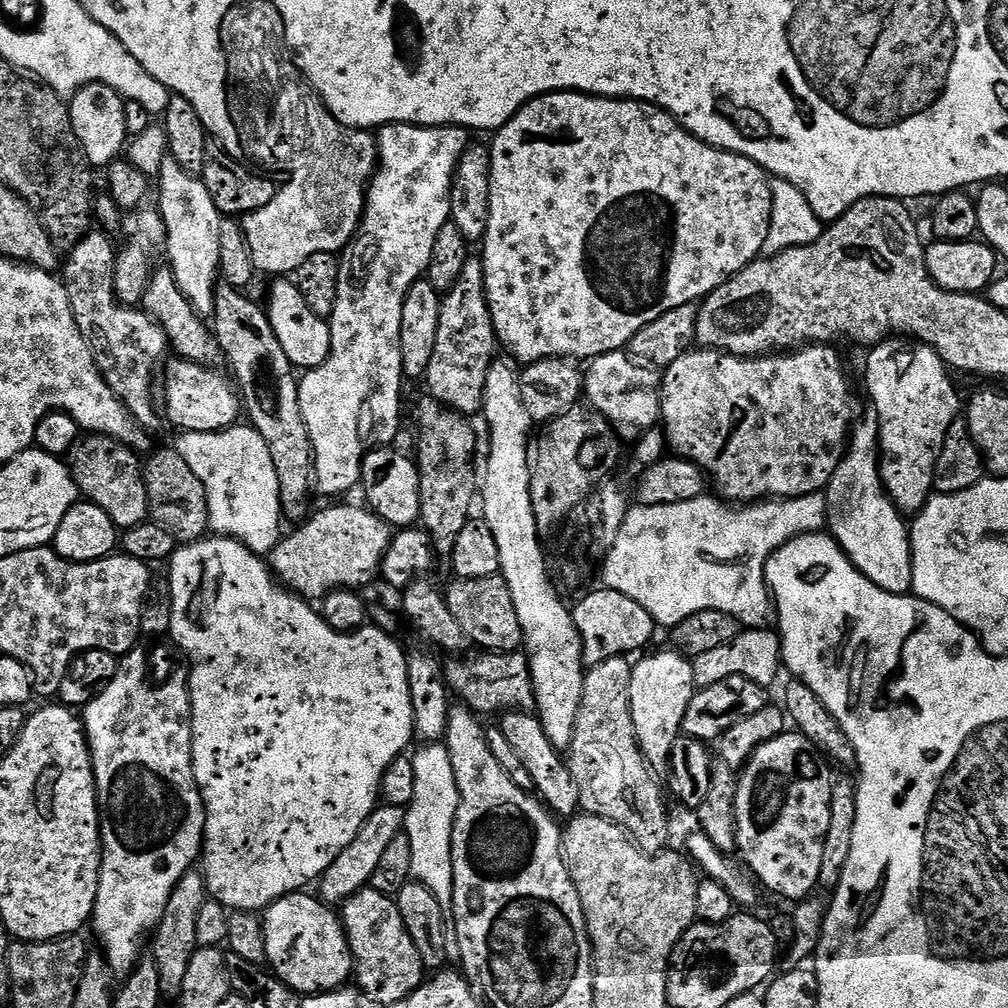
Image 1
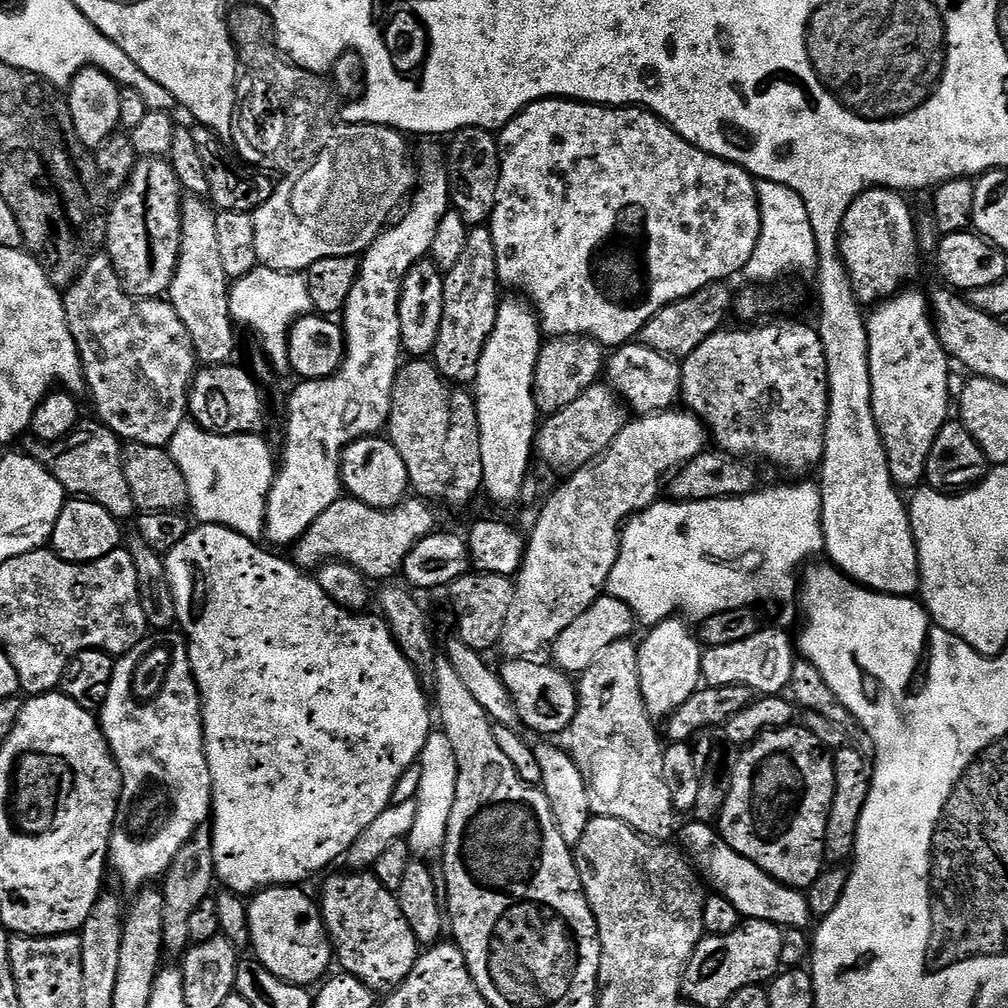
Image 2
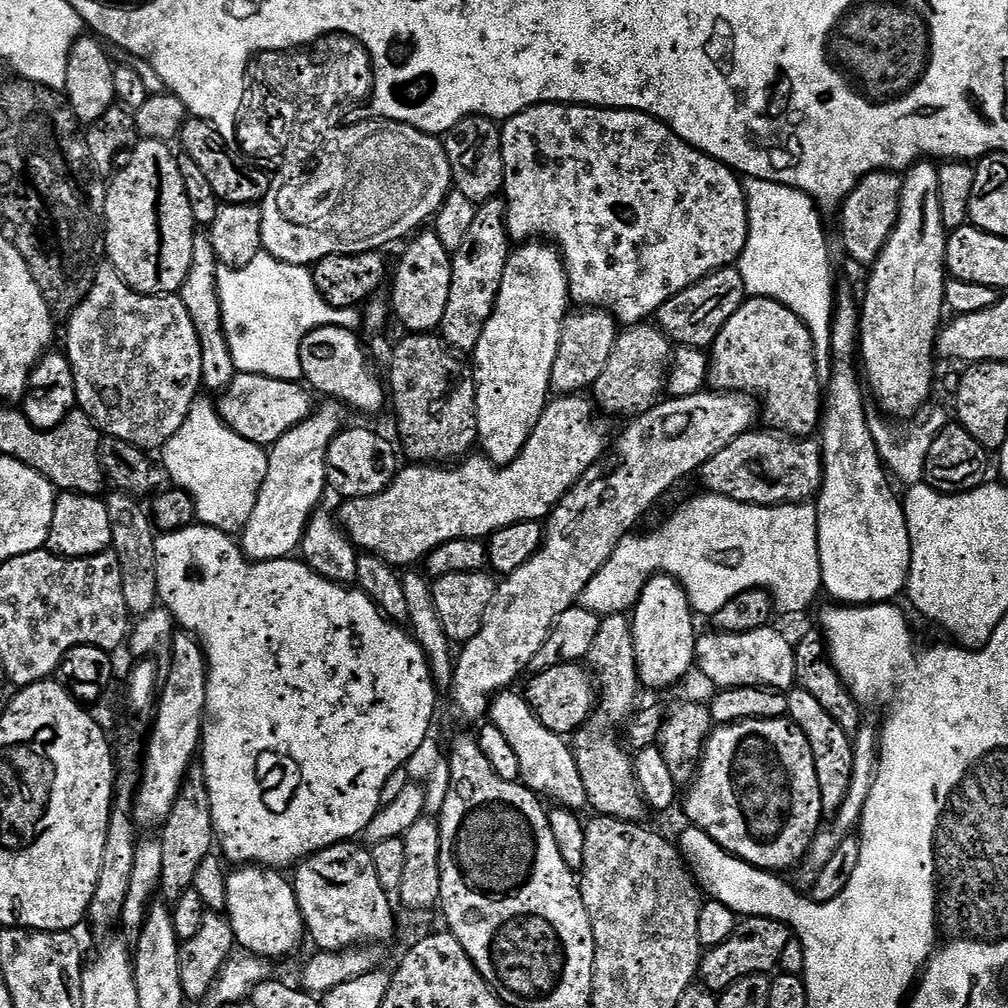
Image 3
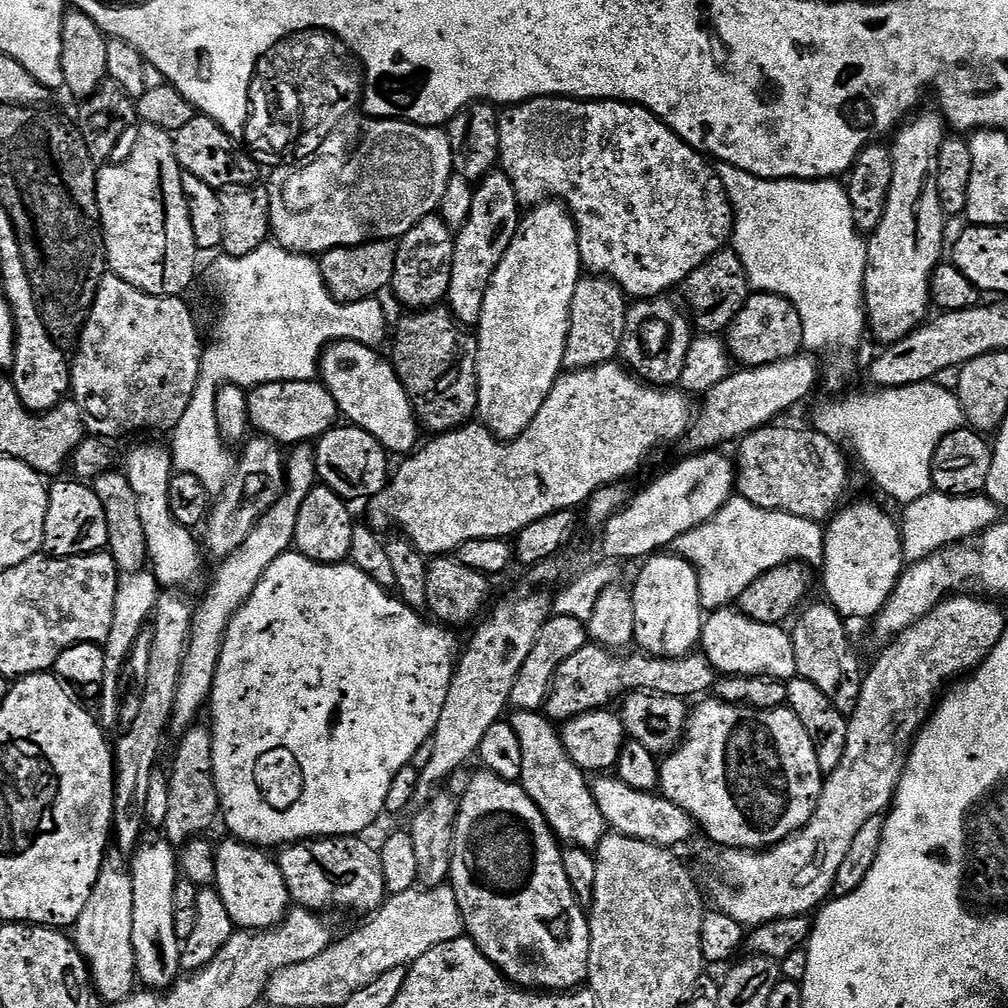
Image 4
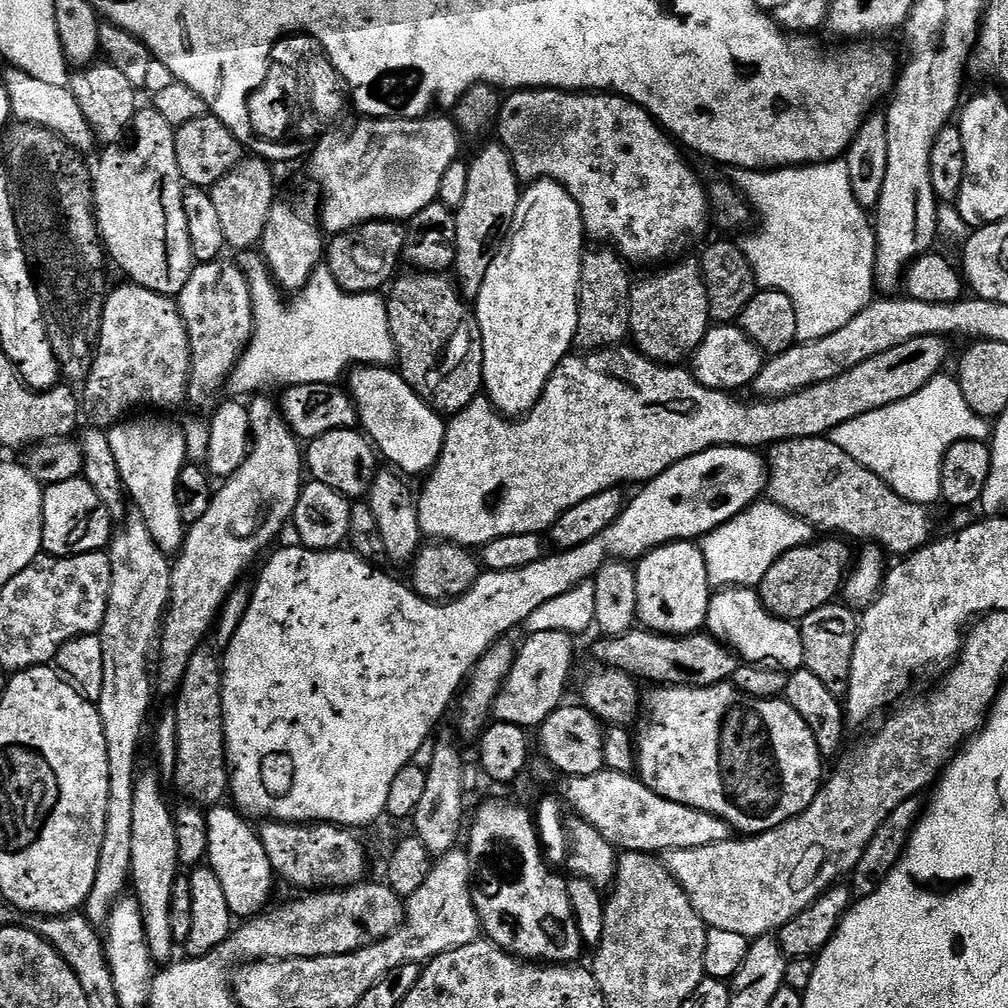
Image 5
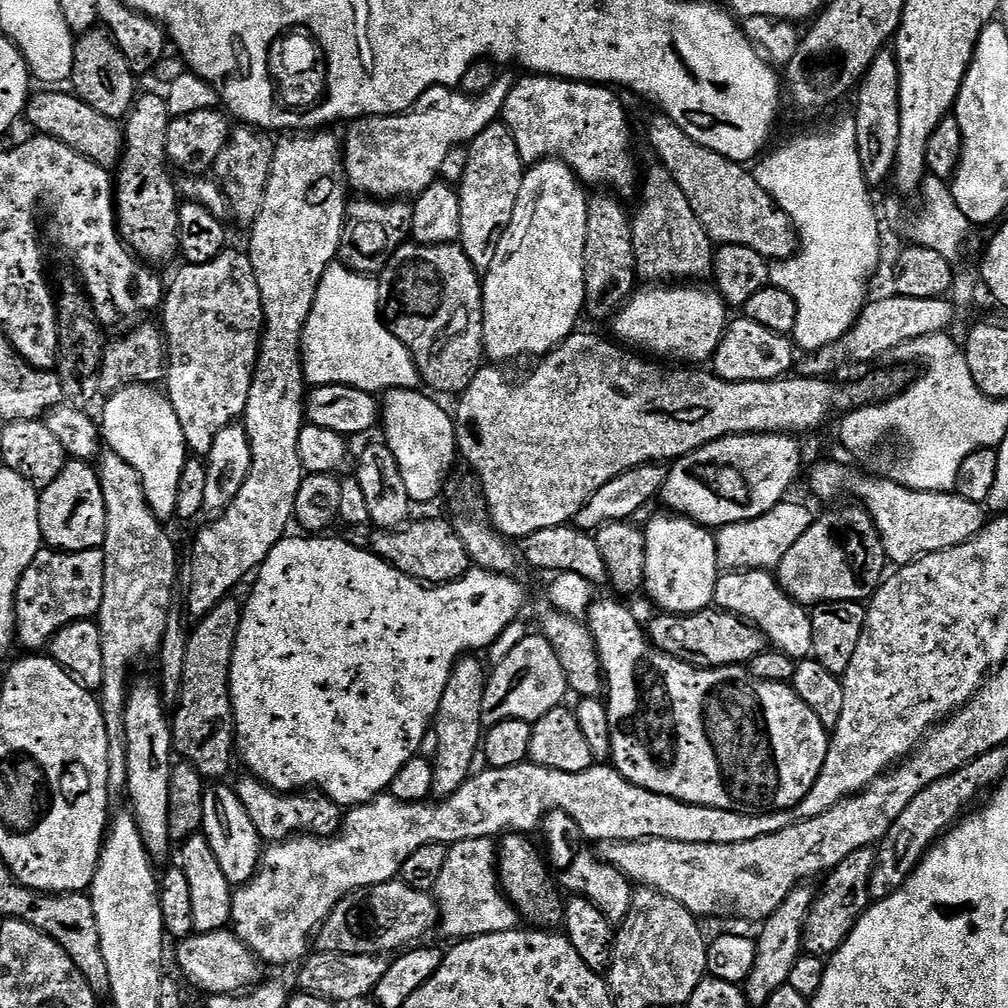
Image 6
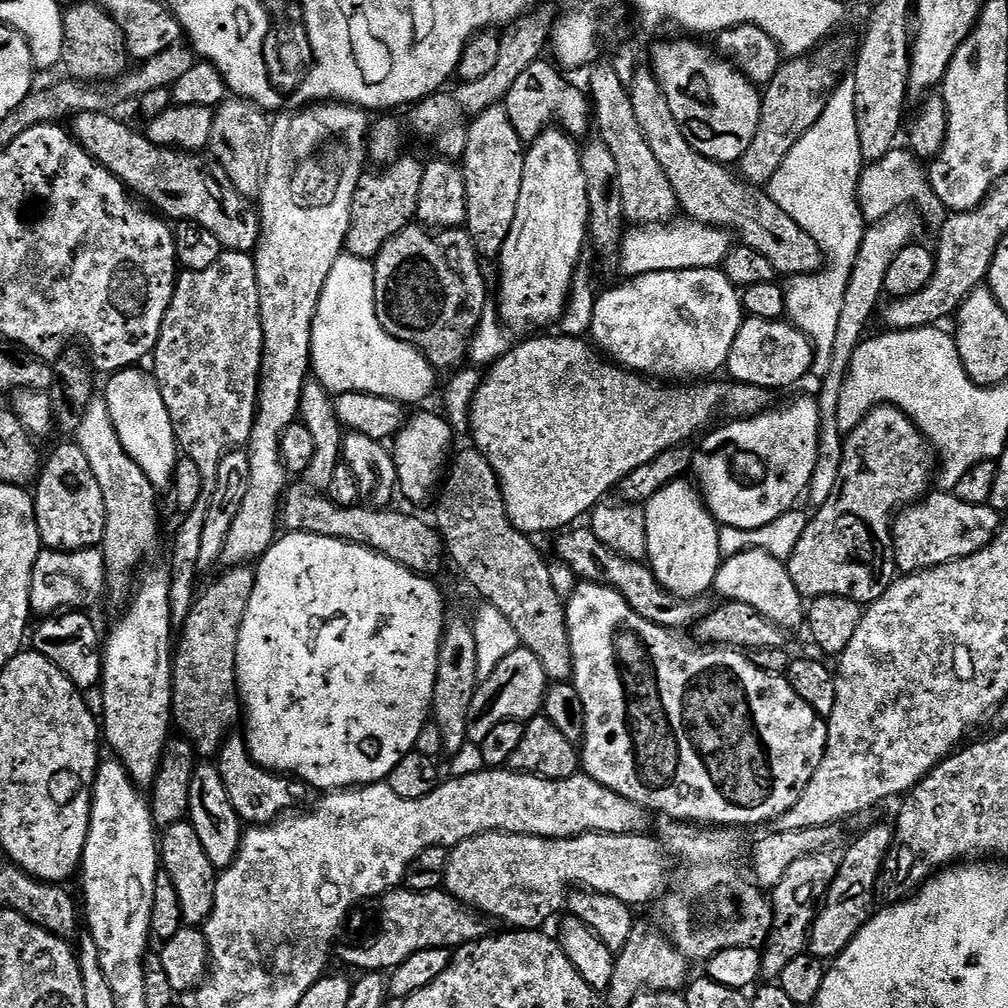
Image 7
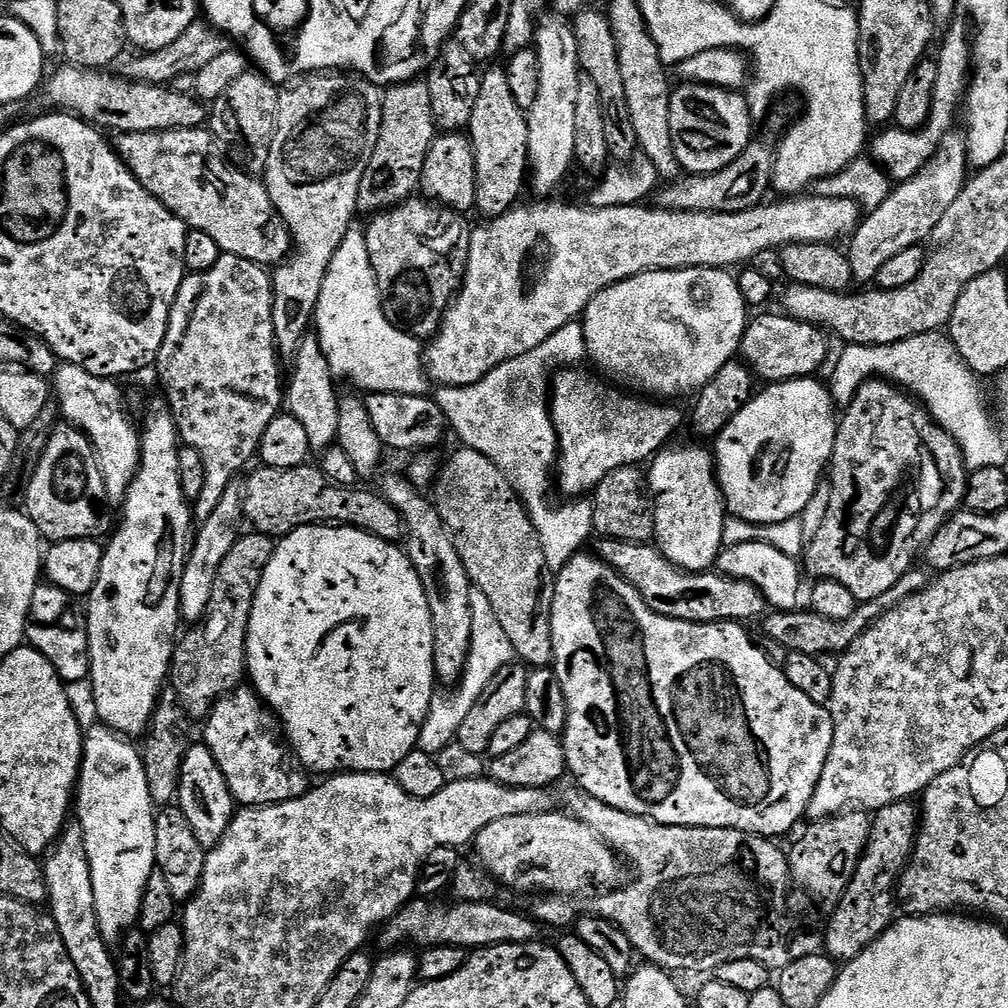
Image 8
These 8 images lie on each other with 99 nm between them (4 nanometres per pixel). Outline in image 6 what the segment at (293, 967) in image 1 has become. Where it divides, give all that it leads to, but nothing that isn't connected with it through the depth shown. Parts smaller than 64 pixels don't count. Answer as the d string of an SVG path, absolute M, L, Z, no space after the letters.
M212 786L205 791L200 797L200 822L199 827L202 834L206 838L206 842L210 846L210 850L214 854L214 858L218 860L218 866L222 870L224 877L228 879L229 885L239 886L251 877L262 851L262 841L260 835L257 834L256 828L250 822L250 818L242 810L242 806L236 798L235 791L231 787L216 788L220 786Z

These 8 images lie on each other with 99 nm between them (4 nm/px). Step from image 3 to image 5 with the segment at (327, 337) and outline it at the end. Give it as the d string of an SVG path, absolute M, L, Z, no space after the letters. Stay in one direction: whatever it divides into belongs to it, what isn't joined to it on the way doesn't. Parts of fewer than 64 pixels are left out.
M374 364L357 366L347 373L347 380L347 391L356 403L359 427L378 449L379 455L383 459L385 456L393 464L389 464L393 469L423 477L440 457L444 445L445 417L430 407L399 371L391 367Z

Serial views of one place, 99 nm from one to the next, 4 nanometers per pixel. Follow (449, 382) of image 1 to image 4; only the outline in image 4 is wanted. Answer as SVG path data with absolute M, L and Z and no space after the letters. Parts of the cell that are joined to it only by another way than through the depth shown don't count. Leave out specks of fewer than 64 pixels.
M493 170L475 185L474 206L466 226L458 230L452 259L452 277L446 301L447 307L461 325L479 325L486 292L498 262L506 254L516 236L522 219L522 205L516 196L512 179L502 170Z

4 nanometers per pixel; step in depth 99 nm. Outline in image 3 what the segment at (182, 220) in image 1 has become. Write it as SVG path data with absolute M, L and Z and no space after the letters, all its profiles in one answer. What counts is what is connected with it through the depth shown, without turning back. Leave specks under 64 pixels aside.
M198 236L192 251L192 268L188 271L186 282L183 284L180 295L186 308L194 320L198 330L199 344L202 346L202 374L203 385L214 392L226 388L236 373L233 356L229 354L228 341L224 337L224 327L221 325L221 306L216 292L216 273L218 261L213 241L204 236Z

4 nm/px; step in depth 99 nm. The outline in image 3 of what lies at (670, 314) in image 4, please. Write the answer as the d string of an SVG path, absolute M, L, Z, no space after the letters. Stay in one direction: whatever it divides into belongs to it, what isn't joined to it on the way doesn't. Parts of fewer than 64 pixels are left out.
M641 322L625 327L619 333L616 348L610 354L605 370L590 387L595 407L601 413L609 412L612 416L624 416L623 418L649 412L661 403L662 393L666 388L666 373L673 355L672 341L655 323Z

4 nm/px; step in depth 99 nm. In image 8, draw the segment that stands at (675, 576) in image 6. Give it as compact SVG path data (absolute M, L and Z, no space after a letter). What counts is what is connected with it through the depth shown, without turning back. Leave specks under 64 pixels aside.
M672 448L661 451L659 455L651 461L652 469L647 469L646 479L648 487L653 493L660 492L660 497L655 497L654 500L654 544L659 548L662 555L675 564L677 568L685 572L706 572L715 565L716 559L720 557L722 549L725 547L726 539L724 540L724 516L726 517L726 501L724 493L720 491L720 481L718 479L718 468L714 463L714 456L707 452L704 448Z

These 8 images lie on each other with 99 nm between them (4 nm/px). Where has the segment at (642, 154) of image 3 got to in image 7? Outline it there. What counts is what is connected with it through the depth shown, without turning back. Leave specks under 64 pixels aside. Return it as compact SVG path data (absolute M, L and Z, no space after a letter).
M541 58L536 60L530 66L526 66L526 70L522 70L522 74L514 82L514 86L510 86L508 95L504 97L502 106L508 111L510 122L514 126L514 130L519 134L521 140L531 142L545 131L549 126L559 126L563 131L567 132L573 138L580 138L587 128L590 128L590 100L583 91L580 92L572 84L567 84L562 77L561 73L557 71L551 63L546 62L547 59Z

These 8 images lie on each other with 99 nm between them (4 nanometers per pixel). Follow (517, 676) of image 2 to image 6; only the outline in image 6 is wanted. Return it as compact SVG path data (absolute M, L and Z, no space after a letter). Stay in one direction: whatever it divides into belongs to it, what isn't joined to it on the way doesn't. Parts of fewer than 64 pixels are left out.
M705 610L691 612L688 616L656 614L646 626L646 636L657 652L675 660L681 660L695 668L732 668L736 664L747 665L765 651L764 638L747 621L732 612Z

